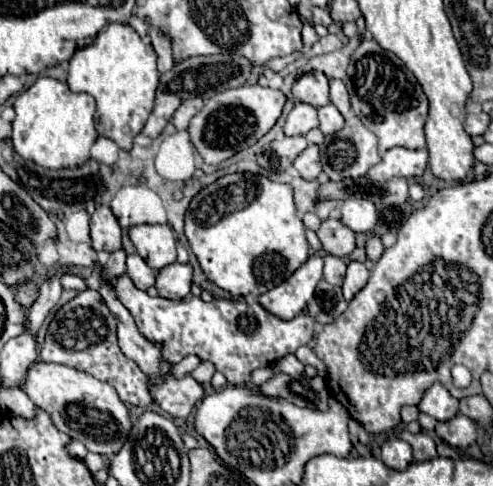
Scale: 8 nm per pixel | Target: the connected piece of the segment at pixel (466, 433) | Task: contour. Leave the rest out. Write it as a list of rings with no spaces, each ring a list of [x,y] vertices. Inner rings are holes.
[[[459,413],[449,421],[437,423],[435,433],[451,447],[469,447],[477,439],[477,425]]]

